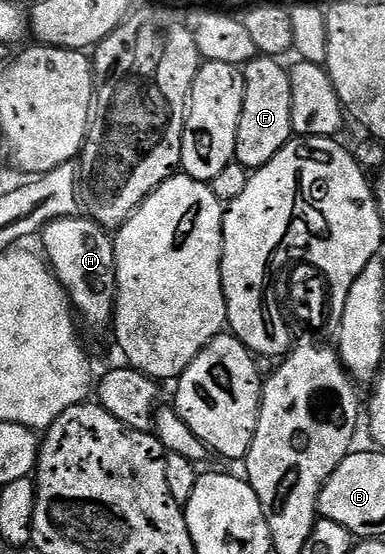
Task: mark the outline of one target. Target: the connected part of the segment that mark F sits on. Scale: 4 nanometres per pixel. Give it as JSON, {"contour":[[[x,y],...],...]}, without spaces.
{"contour":[[[259,55],[244,63],[241,70],[245,77],[245,101],[241,105],[241,125],[237,125],[237,145],[234,162],[246,167],[248,172],[263,167],[293,137],[291,126],[291,94],[289,70],[282,67],[278,58]]]}

